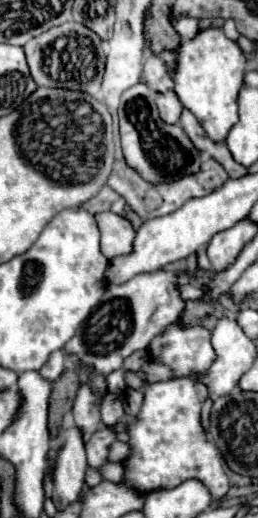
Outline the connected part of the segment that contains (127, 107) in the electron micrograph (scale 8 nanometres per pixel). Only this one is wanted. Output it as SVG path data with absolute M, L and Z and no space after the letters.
M140 82L122 94L118 116L126 164L134 168L144 180L150 180L150 184L164 184L198 172L200 152L178 124L166 124L158 116L154 92L146 84Z

